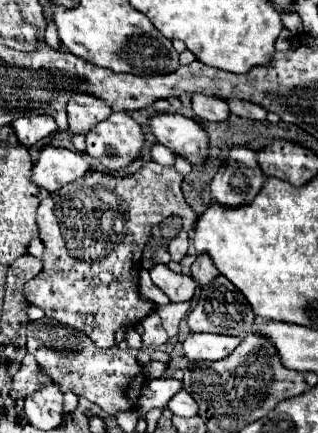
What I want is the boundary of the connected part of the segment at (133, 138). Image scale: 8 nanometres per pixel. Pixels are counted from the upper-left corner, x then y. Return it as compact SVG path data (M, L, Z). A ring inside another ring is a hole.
M113 112L85 136L87 154L97 158L109 172L119 172L143 146L141 126L125 112Z

